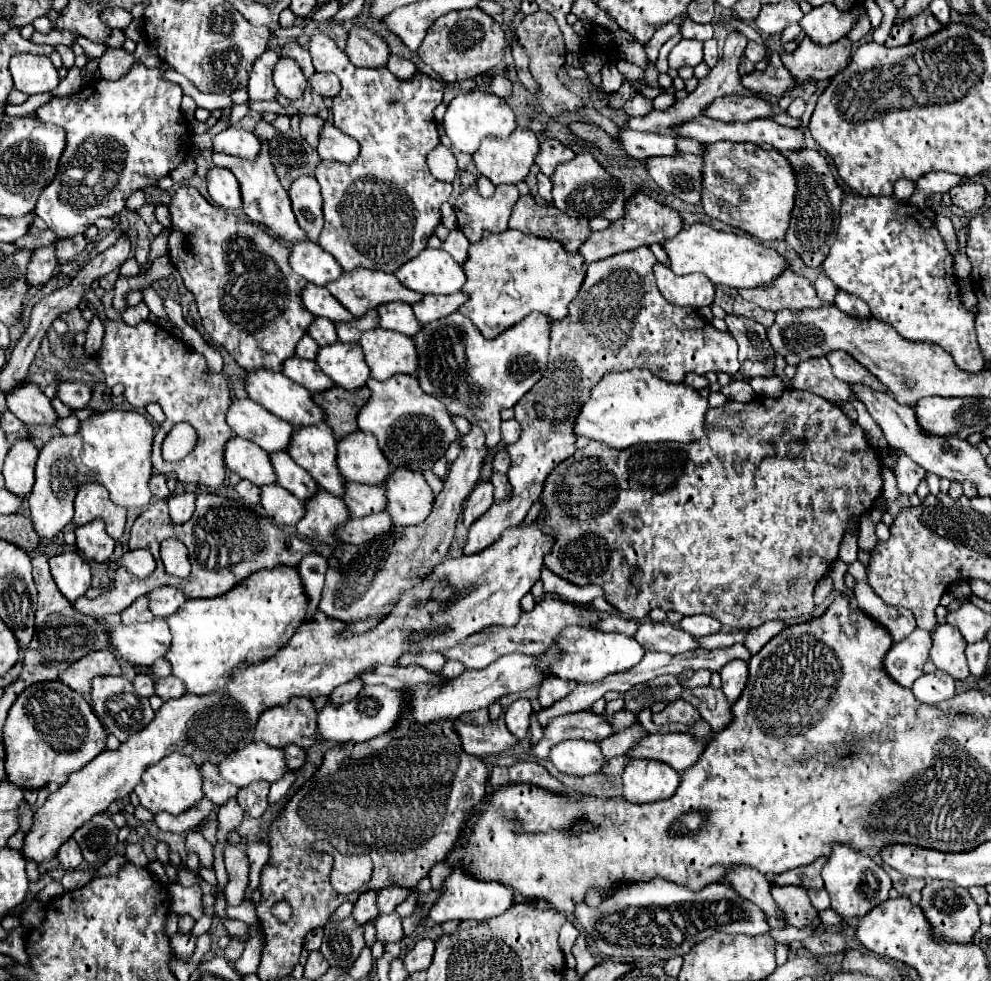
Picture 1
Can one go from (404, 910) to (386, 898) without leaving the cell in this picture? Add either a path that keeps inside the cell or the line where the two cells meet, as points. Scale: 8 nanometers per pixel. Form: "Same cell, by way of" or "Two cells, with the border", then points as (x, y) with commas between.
Two cells, with the border (396, 912), (396, 908), (398, 908), (400, 904), (403, 904), (403, 901), (405, 901), (405, 899), (414, 890)

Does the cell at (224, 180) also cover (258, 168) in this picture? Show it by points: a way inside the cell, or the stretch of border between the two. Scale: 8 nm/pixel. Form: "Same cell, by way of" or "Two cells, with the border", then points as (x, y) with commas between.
Two cells, with the border (214, 166), (219, 166), (222, 168), (226, 167), (237, 178), (237, 181), (240, 185), (242, 199), (241, 209)

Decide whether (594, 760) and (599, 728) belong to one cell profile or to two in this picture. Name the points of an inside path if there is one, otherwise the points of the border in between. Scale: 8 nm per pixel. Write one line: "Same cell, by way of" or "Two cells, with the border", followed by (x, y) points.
Two cells, with the border (549, 758), (551, 749), (563, 741), (586, 739), (587, 741), (600, 744)

